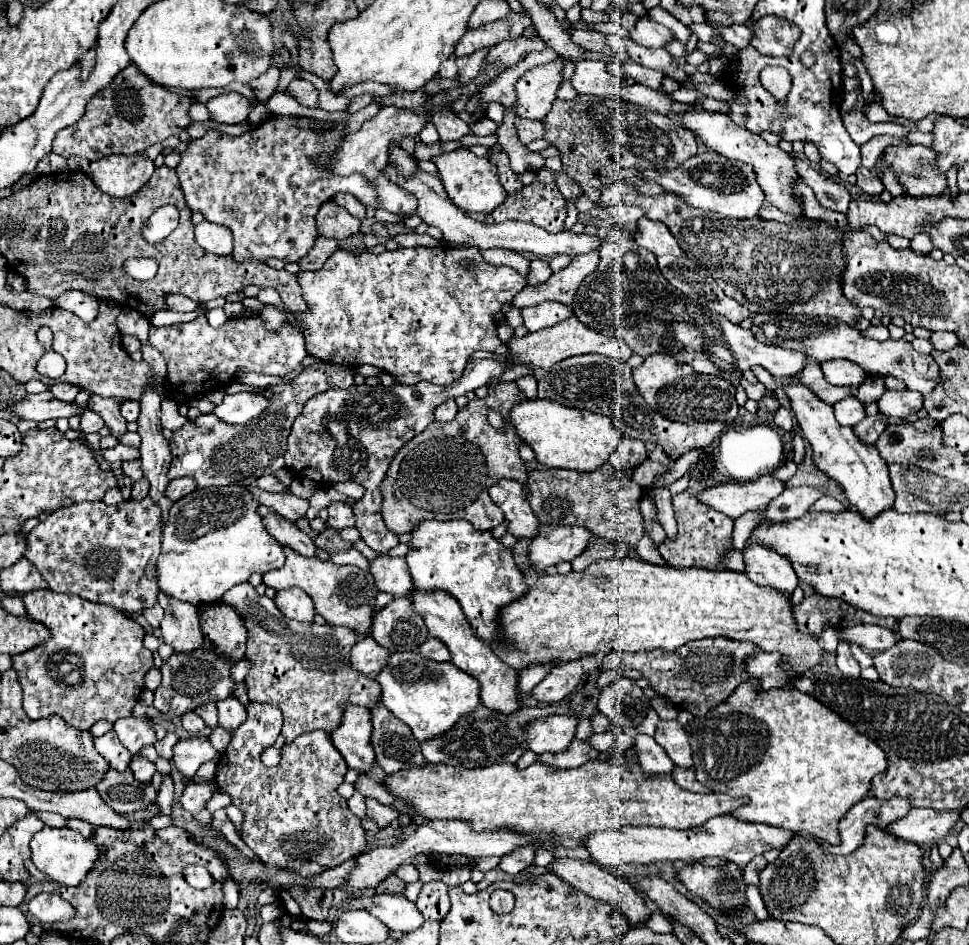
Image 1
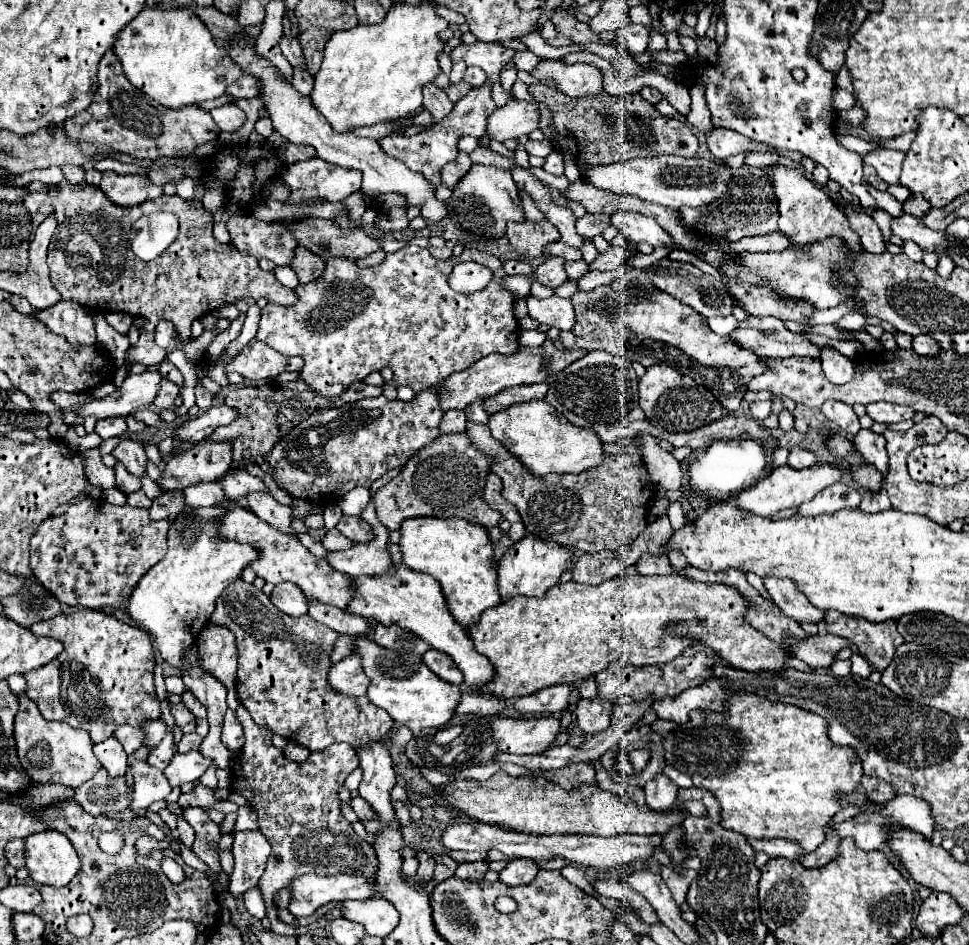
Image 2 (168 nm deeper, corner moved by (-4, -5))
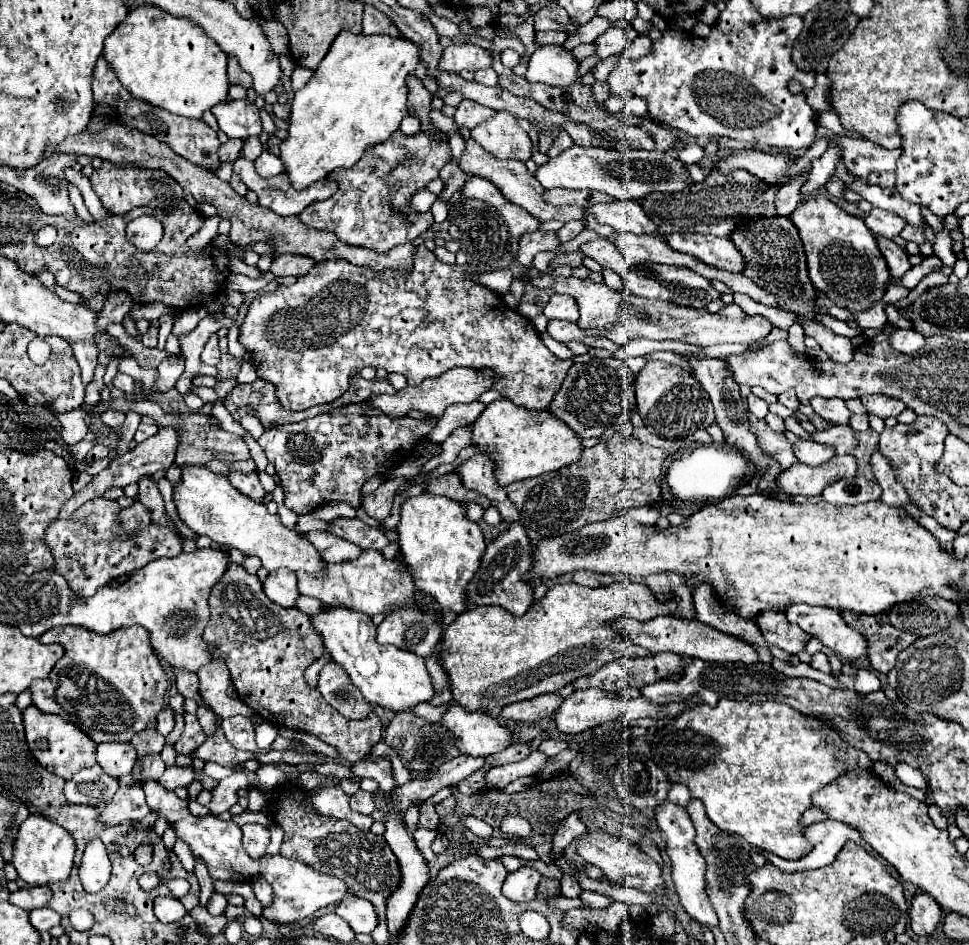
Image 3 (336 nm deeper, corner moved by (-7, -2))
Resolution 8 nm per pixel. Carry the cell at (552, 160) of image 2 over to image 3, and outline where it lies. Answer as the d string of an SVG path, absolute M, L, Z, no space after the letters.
M561 130L559 136L553 138L553 144L551 144L551 148L547 150L547 156L555 158L557 154L561 154L565 148L571 148L571 146L573 146L573 140L569 138L569 134L567 134L565 130Z

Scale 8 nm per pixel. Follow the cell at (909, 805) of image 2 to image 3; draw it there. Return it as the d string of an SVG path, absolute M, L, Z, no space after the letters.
M833 820L815 822L815 824L807 826L803 830L803 834L813 844L813 850L799 860L775 862L773 854L769 854L765 850L757 850L757 852L763 854L771 866L775 866L783 872L803 872L803 870L815 870L815 868L829 866L829 862L833 862L833 858L839 854L841 846L847 840L853 840L855 844L863 842L863 838L861 838L861 834L857 834L857 830L853 830L851 826L845 826L841 822L833 822Z

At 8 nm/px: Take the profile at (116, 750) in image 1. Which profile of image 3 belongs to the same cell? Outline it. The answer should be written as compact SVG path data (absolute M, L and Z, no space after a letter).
M109 742L97 746L97 764L109 774L109 776L125 776L131 774L135 766L137 754L131 744L121 744L121 742Z

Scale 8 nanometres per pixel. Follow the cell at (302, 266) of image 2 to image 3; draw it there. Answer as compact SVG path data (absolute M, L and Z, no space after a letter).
M279 254L271 264L271 274L277 278L283 276L305 276L313 268L309 258L301 258L297 254Z

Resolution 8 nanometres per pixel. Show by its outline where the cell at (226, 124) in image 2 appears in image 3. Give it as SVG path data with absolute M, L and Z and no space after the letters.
M227 100L213 106L213 116L219 122L219 128L229 138L249 138L261 134L261 118L255 102L243 100Z

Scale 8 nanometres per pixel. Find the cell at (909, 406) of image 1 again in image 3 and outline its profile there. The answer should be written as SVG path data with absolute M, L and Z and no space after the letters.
M865 394L865 396L861 396L861 402L865 404L869 414L875 414L883 420L889 416L901 414L901 410L905 408L905 404L901 400L885 396L885 394Z

